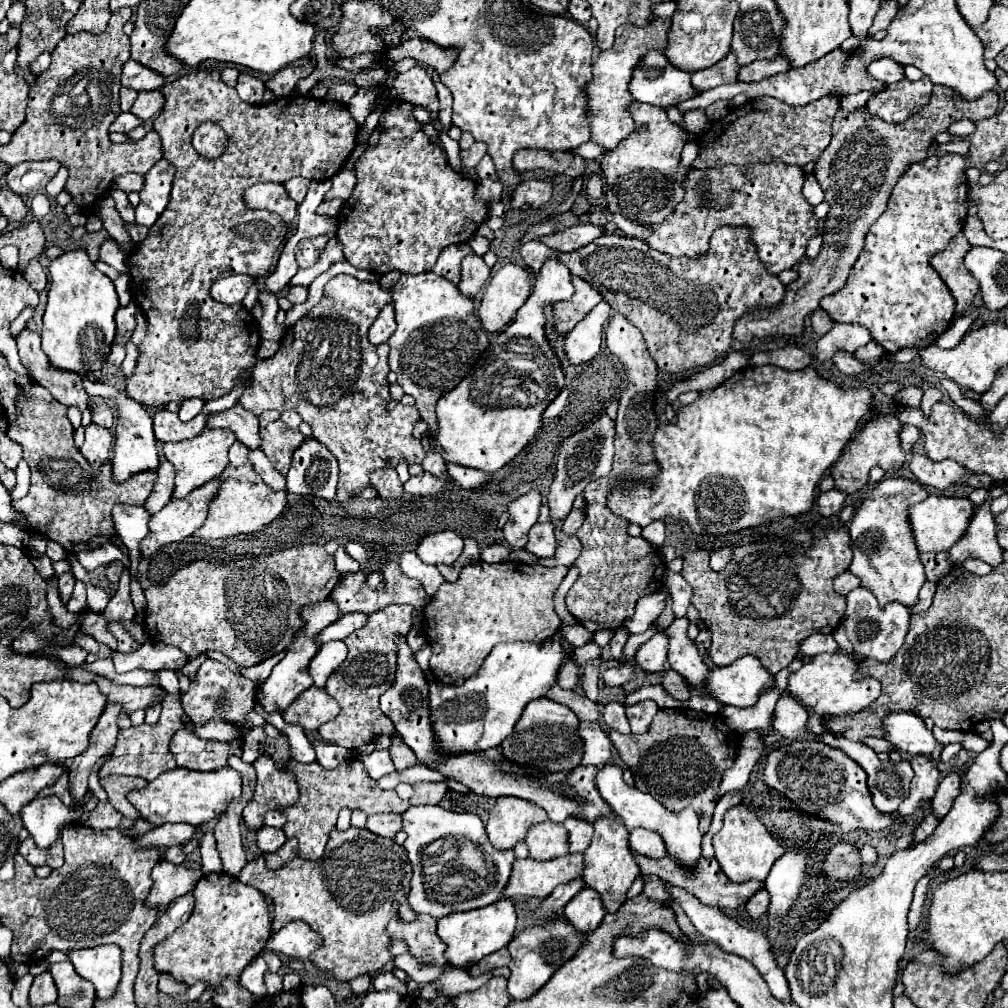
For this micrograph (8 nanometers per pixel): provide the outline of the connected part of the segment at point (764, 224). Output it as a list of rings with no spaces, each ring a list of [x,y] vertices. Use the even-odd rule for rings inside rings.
[[[756,164],[752,170],[750,170],[750,166],[724,166],[724,168],[710,168],[704,172],[692,168],[682,182],[682,188],[686,192],[684,200],[680,204],[676,204],[674,212],[662,224],[642,224],[652,230],[652,236],[646,240],[646,244],[658,252],[668,254],[668,256],[696,258],[696,256],[706,254],[708,244],[710,244],[710,236],[716,228],[720,228],[720,226],[748,226],[752,230],[760,260],[768,268],[768,272],[778,274],[782,270],[790,270],[804,258],[808,240],[820,234],[818,220],[814,216],[814,206],[806,202],[806,198],[802,194],[802,184],[804,184],[804,170],[796,168],[796,166],[788,166],[788,164]],[[702,176],[710,180],[710,198],[714,202],[712,208],[698,206],[696,182]]]

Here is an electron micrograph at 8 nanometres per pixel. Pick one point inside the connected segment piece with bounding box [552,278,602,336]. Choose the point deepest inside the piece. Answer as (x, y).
(567, 314)

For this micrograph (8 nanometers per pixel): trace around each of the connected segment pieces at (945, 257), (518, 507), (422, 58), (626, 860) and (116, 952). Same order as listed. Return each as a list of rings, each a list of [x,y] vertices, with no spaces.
[[[958,232],[950,240],[948,248],[944,248],[942,252],[936,252],[930,258],[930,264],[940,274],[940,278],[950,288],[950,292],[956,300],[956,312],[970,310],[974,296],[980,290],[980,286],[976,284],[976,278],[964,266],[964,256],[968,250],[970,250],[968,238],[962,232]]]
[[[532,490],[526,496],[514,500],[508,506],[510,520],[502,528],[504,540],[508,542],[510,548],[524,548],[526,546],[526,536],[528,530],[536,524],[538,520],[538,510],[540,510],[540,492]]]
[[[412,38],[406,42],[400,42],[398,46],[390,48],[386,52],[386,60],[384,64],[396,64],[402,58],[414,58],[416,62],[436,70],[438,74],[446,72],[458,58],[458,50],[456,48],[442,48],[426,38]]]
[[[614,812],[596,818],[592,844],[584,852],[584,880],[586,886],[594,888],[602,896],[602,904],[606,912],[618,912],[618,908],[626,902],[628,888],[638,876],[640,876],[640,868],[628,846],[628,830],[622,824],[622,820]]]
[[[116,946],[82,948],[68,952],[68,958],[76,972],[94,984],[98,998],[112,996],[120,980],[120,948]]]

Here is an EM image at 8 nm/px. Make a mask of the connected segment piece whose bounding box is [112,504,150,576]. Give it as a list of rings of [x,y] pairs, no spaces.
[[[116,504],[112,508],[112,522],[116,536],[120,538],[122,546],[128,548],[128,558],[130,558],[130,572],[136,576],[138,572],[138,560],[140,560],[140,542],[148,532],[148,512],[144,512],[142,506],[124,506]]]

